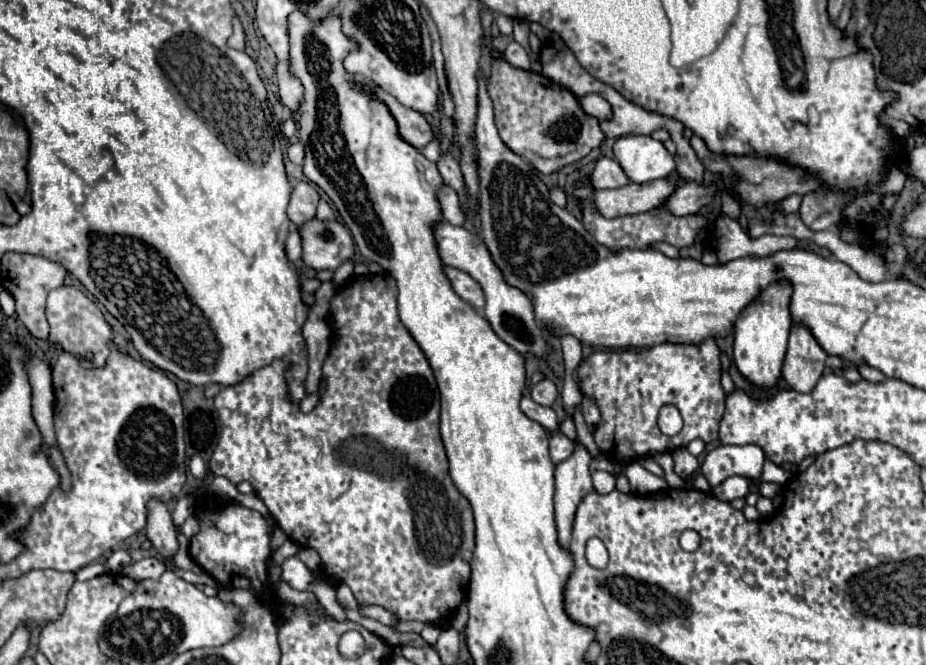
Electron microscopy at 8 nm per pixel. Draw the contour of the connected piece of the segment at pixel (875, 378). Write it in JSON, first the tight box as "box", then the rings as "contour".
{"box":[859,365,887,383],"contour":[[[859,365],[859,373],[861,373],[863,379],[867,379],[867,381],[871,381],[871,383],[881,383],[881,381],[887,379],[881,371],[877,371],[877,369],[869,367],[869,365]]]}

